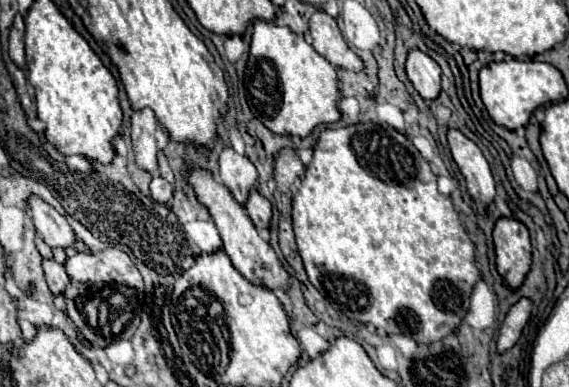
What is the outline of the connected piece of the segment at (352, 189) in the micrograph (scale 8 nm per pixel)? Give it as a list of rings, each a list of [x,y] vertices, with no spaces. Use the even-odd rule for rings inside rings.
[[[356,123],[348,127],[338,129],[324,129],[314,145],[314,155],[310,165],[306,167],[306,175],[302,179],[300,191],[292,197],[292,229],[296,237],[298,253],[304,261],[304,269],[308,273],[310,283],[322,293],[322,297],[340,313],[344,313],[348,319],[360,321],[360,323],[372,323],[376,329],[384,329],[390,335],[406,335],[422,343],[434,343],[442,337],[446,337],[454,327],[464,319],[468,311],[468,297],[472,293],[472,287],[480,279],[480,271],[474,265],[474,243],[464,231],[458,213],[454,211],[454,205],[448,195],[442,195],[436,187],[436,175],[430,171],[428,161],[418,153],[418,149],[412,145],[412,141],[398,133],[398,131],[386,131],[380,125],[374,123]]]

